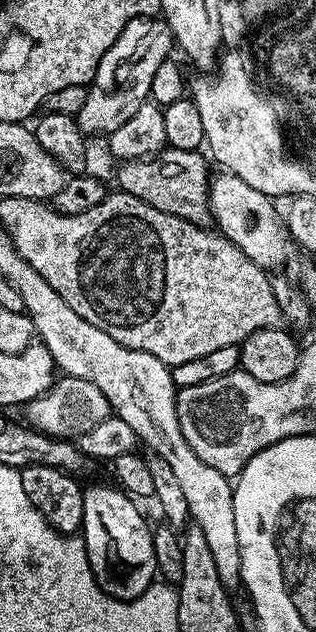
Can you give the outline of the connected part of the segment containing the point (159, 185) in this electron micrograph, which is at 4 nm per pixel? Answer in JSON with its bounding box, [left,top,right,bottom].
[117,148,211,227]

